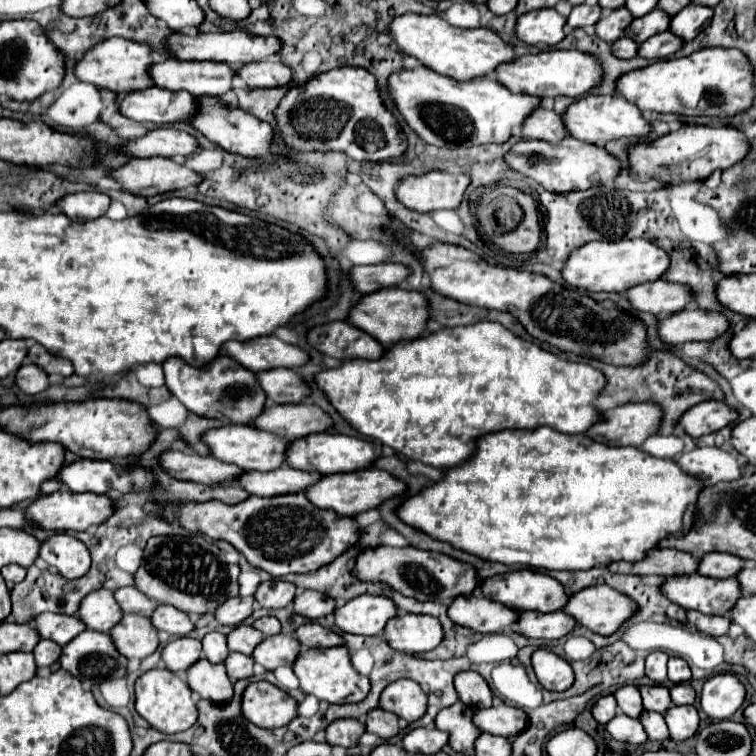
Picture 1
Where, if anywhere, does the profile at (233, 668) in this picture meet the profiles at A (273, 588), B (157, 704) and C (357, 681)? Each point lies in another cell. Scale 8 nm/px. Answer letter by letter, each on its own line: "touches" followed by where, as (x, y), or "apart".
A: apart
B: apart
C: apart

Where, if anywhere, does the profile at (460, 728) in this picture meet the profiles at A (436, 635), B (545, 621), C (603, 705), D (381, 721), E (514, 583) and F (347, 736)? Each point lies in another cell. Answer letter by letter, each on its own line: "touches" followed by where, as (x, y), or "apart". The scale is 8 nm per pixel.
A: apart
B: apart
C: apart
D: apart
E: apart
F: apart

